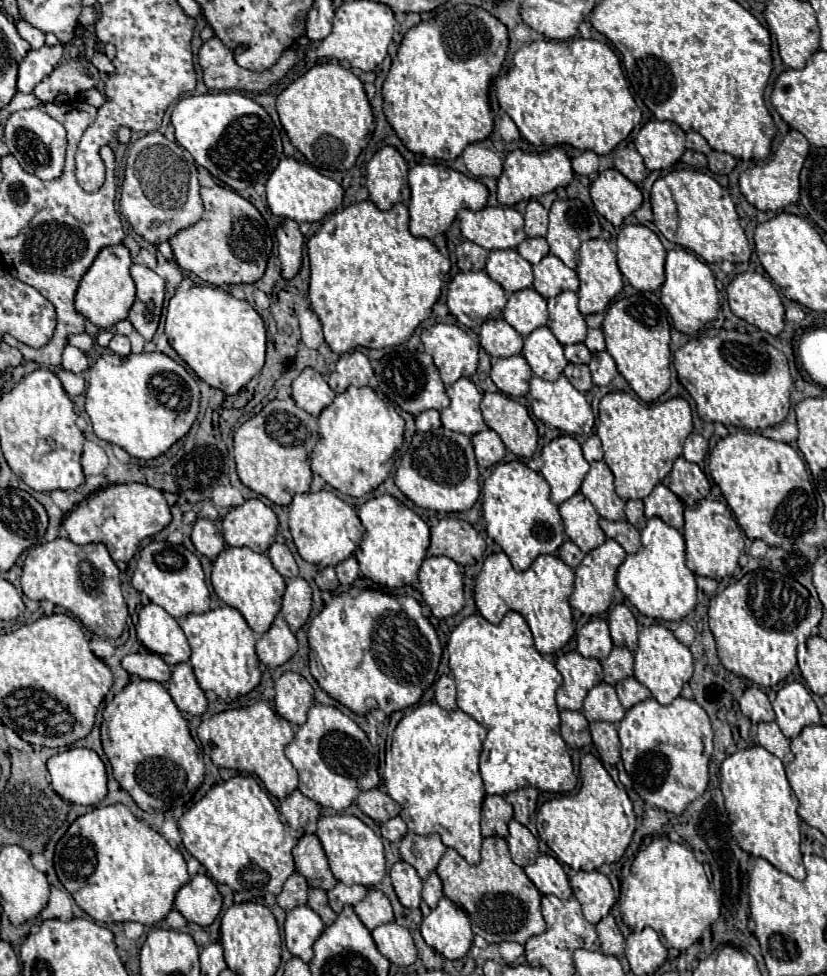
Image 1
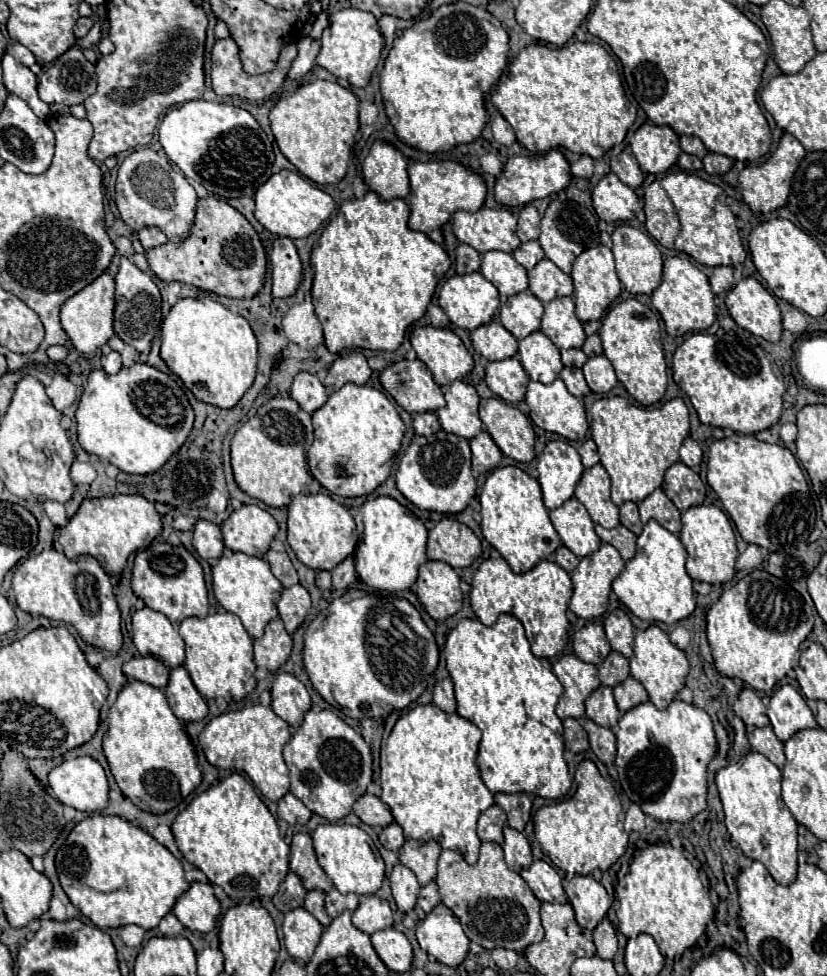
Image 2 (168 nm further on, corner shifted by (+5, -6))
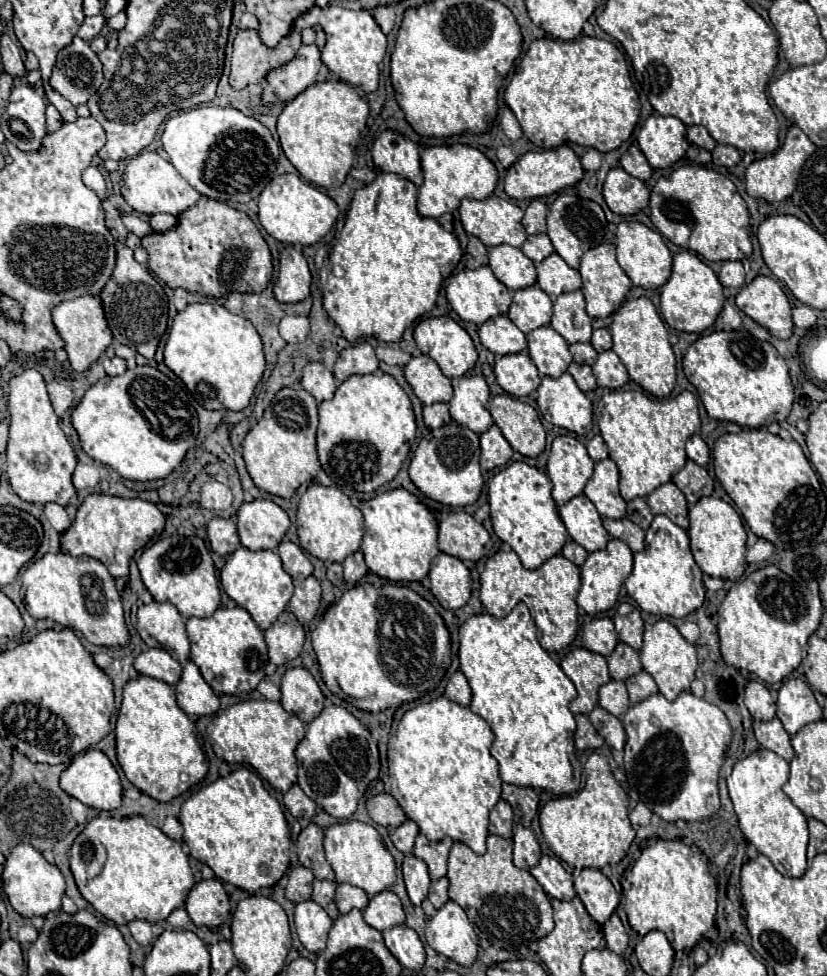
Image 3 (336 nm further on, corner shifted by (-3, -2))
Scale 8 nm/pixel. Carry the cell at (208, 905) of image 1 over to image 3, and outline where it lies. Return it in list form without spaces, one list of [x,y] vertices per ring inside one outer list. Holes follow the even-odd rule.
[[[207,879],[195,883],[187,897],[187,913],[197,927],[217,927],[225,923],[231,913],[229,895],[219,879]]]

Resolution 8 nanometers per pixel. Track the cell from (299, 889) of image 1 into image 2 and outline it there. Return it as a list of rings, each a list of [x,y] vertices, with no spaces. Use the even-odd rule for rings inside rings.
[[[289,873],[289,875],[285,877],[285,881],[281,883],[279,891],[275,893],[273,905],[275,905],[281,913],[287,913],[287,911],[291,911],[291,909],[301,907],[305,895],[307,895],[307,891],[305,891],[305,887],[301,885],[301,879],[299,879],[295,873]]]

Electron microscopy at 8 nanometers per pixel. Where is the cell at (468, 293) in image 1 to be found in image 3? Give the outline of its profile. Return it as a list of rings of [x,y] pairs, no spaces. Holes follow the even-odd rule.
[[[483,265],[479,269],[463,269],[461,273],[453,275],[445,285],[445,295],[447,295],[451,309],[463,321],[473,321],[477,325],[485,323],[491,317],[505,315],[511,305],[511,291],[493,275],[493,271],[487,265]]]

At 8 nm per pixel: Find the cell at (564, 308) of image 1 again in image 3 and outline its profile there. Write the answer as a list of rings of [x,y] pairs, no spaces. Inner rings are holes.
[[[581,291],[561,293],[553,303],[551,327],[567,343],[589,343],[591,317],[585,313],[585,299]]]

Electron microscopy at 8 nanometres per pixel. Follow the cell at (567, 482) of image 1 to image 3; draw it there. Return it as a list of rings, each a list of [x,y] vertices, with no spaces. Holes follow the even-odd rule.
[[[561,435],[553,441],[546,472],[553,483],[553,499],[557,505],[583,493],[585,483],[593,475],[595,461],[587,455],[583,443],[571,435]]]

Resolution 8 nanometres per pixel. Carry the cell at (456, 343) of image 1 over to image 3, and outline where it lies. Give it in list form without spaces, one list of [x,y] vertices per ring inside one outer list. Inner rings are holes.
[[[451,317],[423,319],[415,327],[413,337],[417,347],[429,355],[449,379],[465,375],[477,361],[469,333]]]

